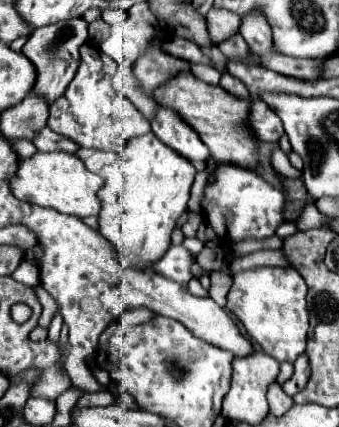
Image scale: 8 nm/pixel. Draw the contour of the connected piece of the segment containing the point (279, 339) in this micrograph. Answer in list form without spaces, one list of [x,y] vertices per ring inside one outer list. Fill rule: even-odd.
[[[253,268],[233,276],[233,286],[227,294],[227,310],[231,310],[251,340],[255,340],[265,354],[279,362],[295,362],[305,352],[309,330],[307,314],[307,286],[293,268]]]

